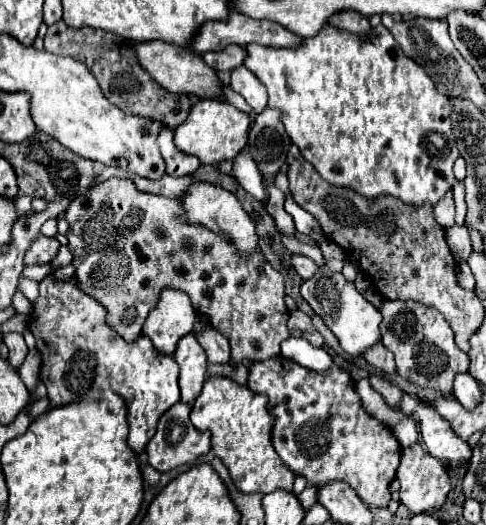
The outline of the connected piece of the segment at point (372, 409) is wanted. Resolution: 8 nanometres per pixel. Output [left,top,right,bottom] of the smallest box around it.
[356,379,400,425]

